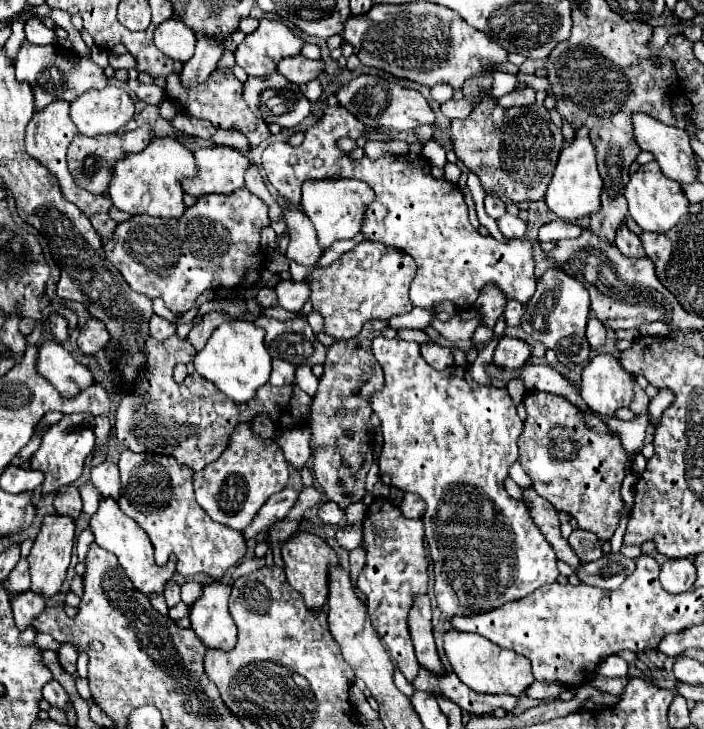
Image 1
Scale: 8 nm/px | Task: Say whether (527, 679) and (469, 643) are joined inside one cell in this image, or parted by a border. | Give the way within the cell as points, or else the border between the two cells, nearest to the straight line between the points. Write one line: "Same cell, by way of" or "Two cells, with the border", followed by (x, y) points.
Same cell, by way of (492, 667)

